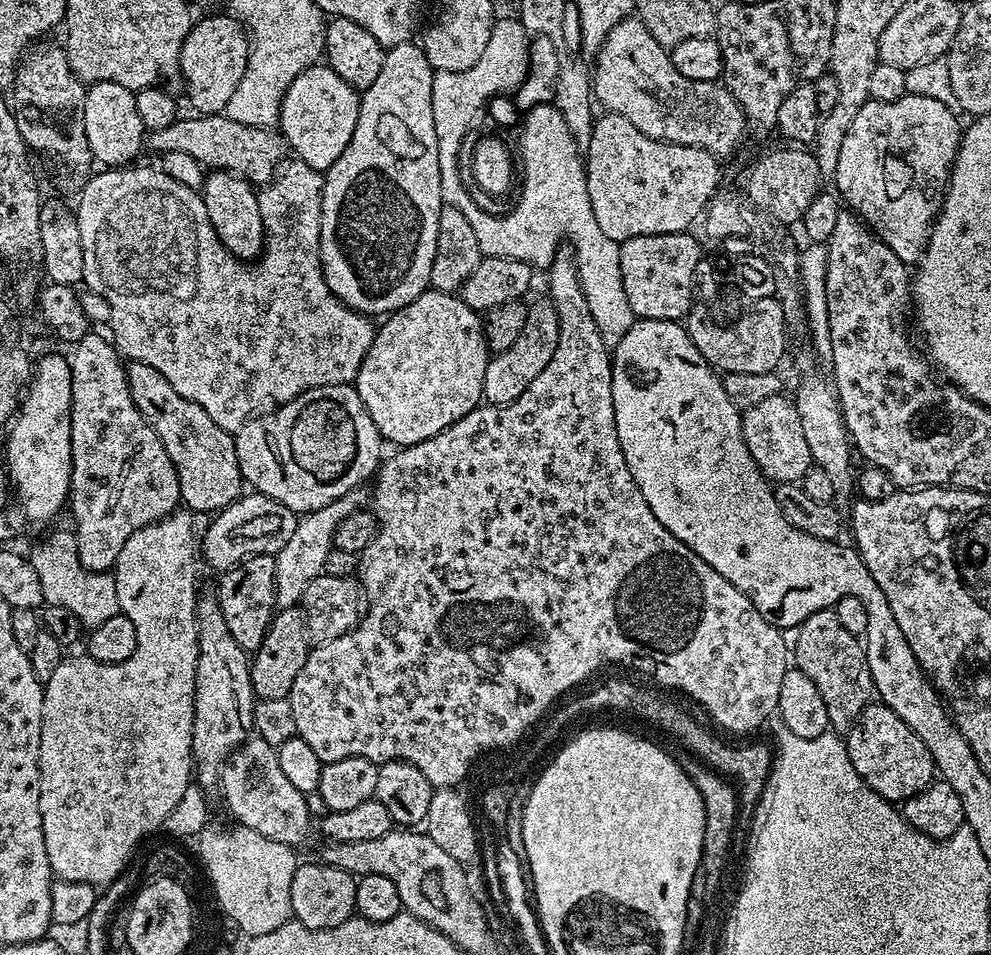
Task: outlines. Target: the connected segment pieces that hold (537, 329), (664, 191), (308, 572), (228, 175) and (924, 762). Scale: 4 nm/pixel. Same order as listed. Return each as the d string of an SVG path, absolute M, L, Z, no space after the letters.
M541 298L537 304L529 303L526 326L522 326L522 334L518 334L514 346L510 346L510 350L495 353L488 361L486 378L482 378L484 400L490 404L509 404L517 400L526 386L530 386L530 382L534 382L534 378L546 370L546 362L554 358L559 333L558 318L551 300Z
M608 112L595 121L589 148L586 151L584 177L588 183L590 206L602 234L606 238L623 242L635 236L650 234L670 234L691 229L691 224L705 215L706 209L717 195L720 184L720 164L705 148L694 144L665 144L662 140L652 140L634 122L626 122L618 114Z
M363 487L350 490L342 498L330 502L330 506L322 506L322 510L314 510L301 515L296 522L293 536L287 540L286 546L277 552L274 559L274 586L276 587L276 607L295 608L303 601L306 594L306 586L314 582L314 578L324 575L326 566L326 554L330 554L332 547L332 535L338 530L342 518L361 511L369 503L369 493Z
M212 170L205 175L202 195L210 226L214 226L222 246L242 261L255 261L264 251L264 223L262 210L258 210L257 189L232 172Z
M869 702L862 710L860 717L856 719L855 724L846 733L850 762L854 762L854 770L858 770L858 774L866 782L866 786L870 786L882 798L893 802L903 802L918 795L923 788L933 783L932 755L930 750L926 750L922 738L918 738L918 734L914 734L914 730L910 730L908 722L895 707L887 708L884 704L876 703Z

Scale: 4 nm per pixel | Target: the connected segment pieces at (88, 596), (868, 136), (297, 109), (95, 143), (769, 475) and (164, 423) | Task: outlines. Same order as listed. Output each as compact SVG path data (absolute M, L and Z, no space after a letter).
M71 531L56 532L48 536L33 552L30 559L38 578L42 578L42 594L45 605L66 606L84 623L85 629L96 628L96 616L114 618L112 592L116 588L115 575L108 572L93 572L80 560L76 538Z
M907 95L898 98L898 102L878 102L870 98L862 106L862 110L854 114L854 122L850 122L850 130L846 130L846 139L842 141L842 151L838 153L838 170L834 177L835 191L841 201L876 233L876 237L881 242L890 246L890 250L894 250L894 254L898 254L898 258L903 260L905 265L912 266L919 261L928 240L930 225L940 211L942 189L947 185L948 178L952 174L952 163L956 161L956 152L960 148L962 124L959 124L956 119L958 119L957 113L946 110L946 106L942 106L942 102L934 102L934 98Z
M317 62L298 74L282 98L278 131L294 153L295 159L306 162L314 170L325 173L350 146L354 126L358 126L361 93L353 89L335 70Z
M98 82L87 85L85 126L93 161L100 166L119 168L133 163L132 160L146 144L146 130L138 114L136 93L118 82Z
M787 395L771 396L743 409L740 417L746 450L754 458L764 479L777 484L795 484L803 481L806 470L812 467L812 455L806 438L802 435L802 418Z
M134 360L127 365L126 371L134 406L138 406L146 422L150 422L162 446L166 446L170 462L174 462L183 507L196 514L215 514L240 499L242 477L233 433L222 430L222 426L218 426L218 422L214 422L198 402L182 398L182 394L178 394L178 390L174 390L174 386L154 370L154 366Z

